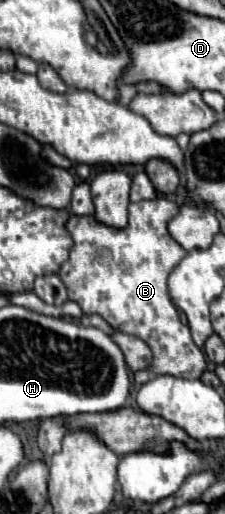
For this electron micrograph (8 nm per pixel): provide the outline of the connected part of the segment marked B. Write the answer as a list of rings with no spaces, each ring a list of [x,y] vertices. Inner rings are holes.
[[[167,198],[141,200],[137,204],[129,204],[129,224],[125,230],[115,230],[99,224],[93,216],[71,216],[67,222],[67,230],[73,238],[71,258],[61,266],[59,276],[69,290],[69,300],[77,302],[85,314],[103,316],[113,328],[125,334],[133,334],[147,342],[153,350],[153,364],[149,370],[153,374],[169,374],[179,378],[199,378],[205,370],[205,356],[199,346],[195,346],[189,328],[181,324],[179,312],[171,302],[167,292],[167,276],[175,268],[175,262],[187,254],[169,234],[167,222],[177,214],[177,204]]]

